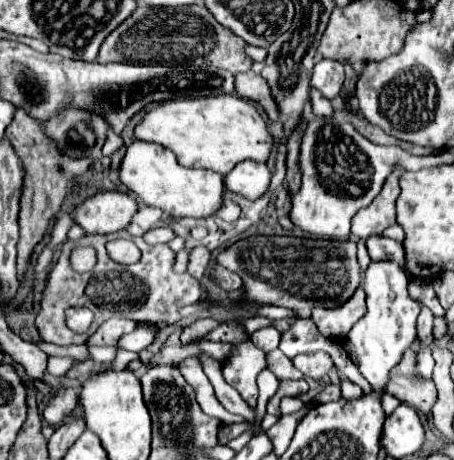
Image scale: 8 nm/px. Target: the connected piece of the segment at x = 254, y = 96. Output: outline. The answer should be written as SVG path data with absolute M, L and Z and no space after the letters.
M244 72L244 74L238 74L236 76L236 92L240 98L246 98L246 100L252 100L256 104L260 104L270 120L278 120L280 118L280 110L278 110L278 104L270 92L270 86L268 82L254 74L254 72Z

